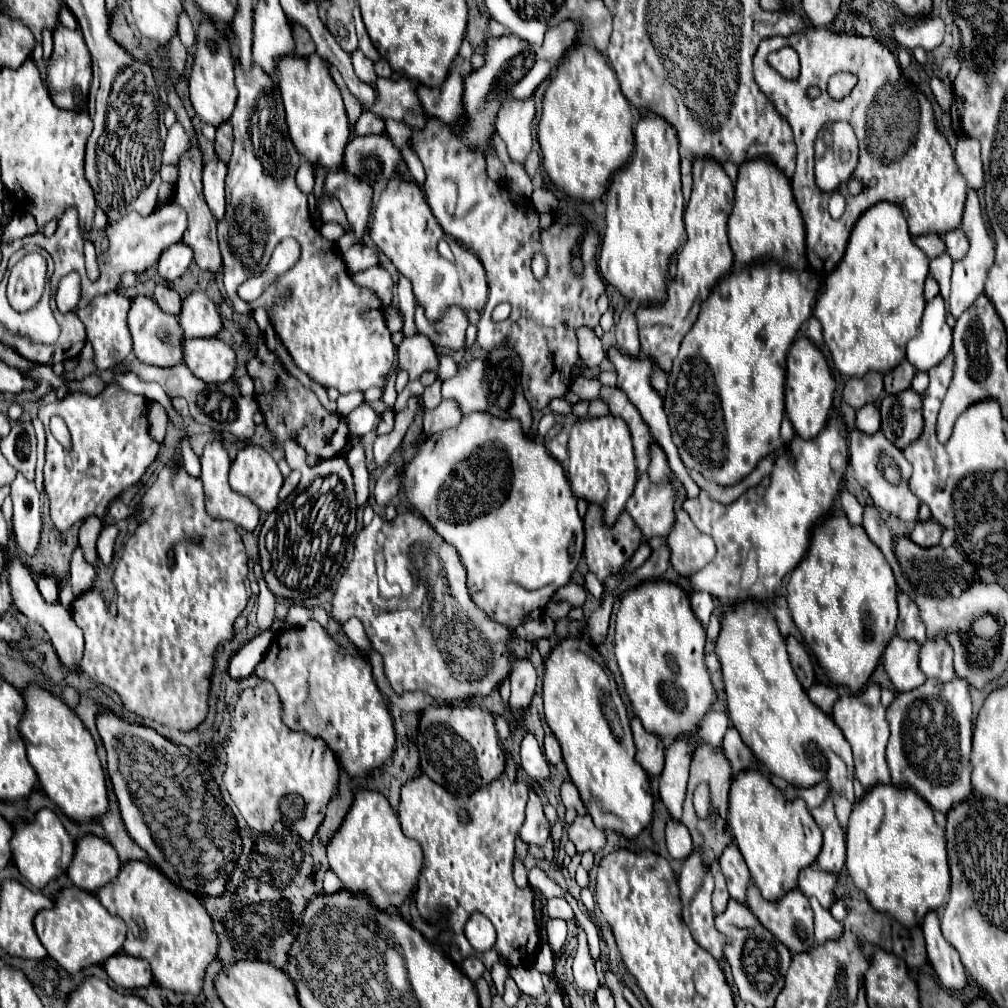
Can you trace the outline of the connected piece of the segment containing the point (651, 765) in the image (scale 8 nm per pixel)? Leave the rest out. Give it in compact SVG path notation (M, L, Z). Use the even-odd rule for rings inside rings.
M638 717L632 719L632 733L634 733L634 743L636 743L636 759L638 763L646 769L650 777L660 777L662 767L664 767L664 745L660 737L654 733L648 733Z

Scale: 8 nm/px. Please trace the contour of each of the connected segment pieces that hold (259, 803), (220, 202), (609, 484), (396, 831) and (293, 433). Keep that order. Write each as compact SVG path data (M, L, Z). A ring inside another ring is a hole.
M260 681L254 689L244 689L244 691L242 691L242 695L240 695L240 699L238 699L238 703L236 703L234 729L232 729L230 739L224 743L224 749L226 749L226 771L224 771L224 783L226 783L226 787L228 787L230 795L232 795L234 805L240 809L242 817L248 821L250 829L254 829L254 831L270 831L272 825L274 825L276 821L284 821L284 825L286 825L288 829L296 831L306 843L310 843L312 837L316 835L318 827L320 827L322 821L324 821L324 813L326 813L326 807L328 807L330 799L332 799L332 797L336 795L336 791L338 791L338 779L340 779L338 759L334 757L334 753L330 753L330 751L326 749L326 745L322 745L322 741L312 739L308 733L292 731L292 729L288 729L288 727L282 723L282 719L280 719L280 701L278 701L278 693L276 693L276 689L274 689L274 685L272 685L270 681Z
M218 157L204 163L204 169L202 169L204 197L216 219L224 217L224 207L226 207L224 179L226 179L226 165Z
M614 415L586 417L576 421L568 443L568 481L576 497L584 497L588 503L602 507L604 525L614 525L622 513L636 483L636 463L632 449L632 435L628 425Z
M358 790L342 827L328 843L328 863L344 889L366 897L376 909L386 911L400 907L414 891L422 871L422 847L402 833L398 817L382 793Z
M262 335L258 339L258 353L248 363L248 375L252 377L252 381L256 385L254 399L266 417L266 427L280 445L286 439L296 439L308 453L318 455L320 459L338 457L338 453L340 453L342 445L346 445L346 437L348 437L348 427L346 427L344 419L336 413L328 413L310 389L302 387L294 377L290 377L284 371L278 357L266 349Z

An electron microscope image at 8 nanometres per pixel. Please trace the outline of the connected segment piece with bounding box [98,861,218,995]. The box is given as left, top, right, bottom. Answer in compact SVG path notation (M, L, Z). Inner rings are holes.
M130 861L122 865L122 873L114 885L106 885L98 891L98 899L112 915L124 919L128 927L122 945L124 953L146 959L160 987L182 995L198 995L202 991L204 971L216 959L218 937L198 897L176 887L156 867L144 861Z

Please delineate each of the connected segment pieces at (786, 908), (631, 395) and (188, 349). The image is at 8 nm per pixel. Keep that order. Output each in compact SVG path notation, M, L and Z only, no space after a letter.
M750 885L746 905L752 909L752 913L758 917L758 921L766 929L770 929L770 933L774 933L774 937L778 937L792 953L802 953L802 951L812 949L812 945L814 945L812 907L810 907L808 897L804 893L800 893L800 889L786 893L786 897L782 897L782 901L778 901L778 903L770 903L762 897L762 893L756 889L756 885Z
M610 349L608 357L610 357L610 361L612 361L614 367L616 367L618 387L628 395L628 399L630 399L630 401L636 405L636 409L640 411L642 419L648 423L652 435L658 439L660 447L664 449L664 453L666 453L666 457L668 457L668 463L670 463L672 473L674 473L676 479L686 487L686 493L688 493L690 497L696 497L696 495L700 493L700 487L690 479L686 467L682 465L682 461L680 461L680 457L678 457L678 449L676 449L676 445L670 441L670 429L668 429L668 421L666 421L666 413L664 413L664 409L662 409L662 397L650 387L650 375L652 375L652 365L654 365L654 363L652 363L650 359L638 359L638 357L624 355L624 353L620 353L618 349Z
M218 337L184 339L184 365L206 383L226 383L236 371L236 355Z

